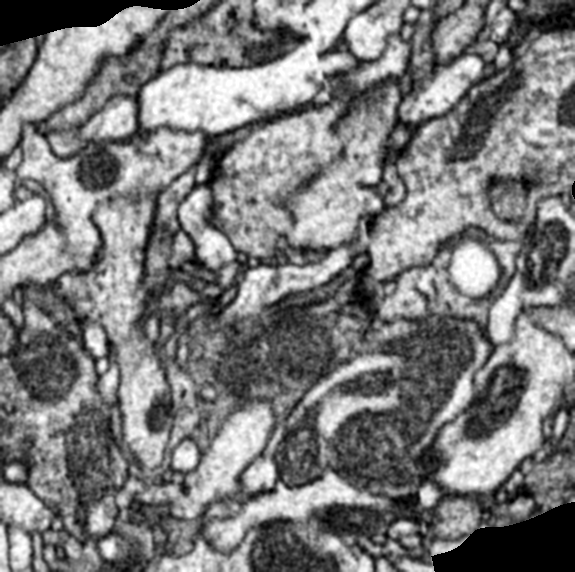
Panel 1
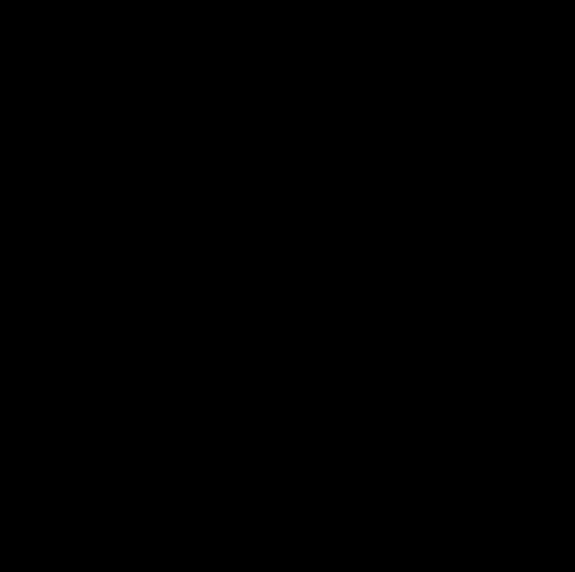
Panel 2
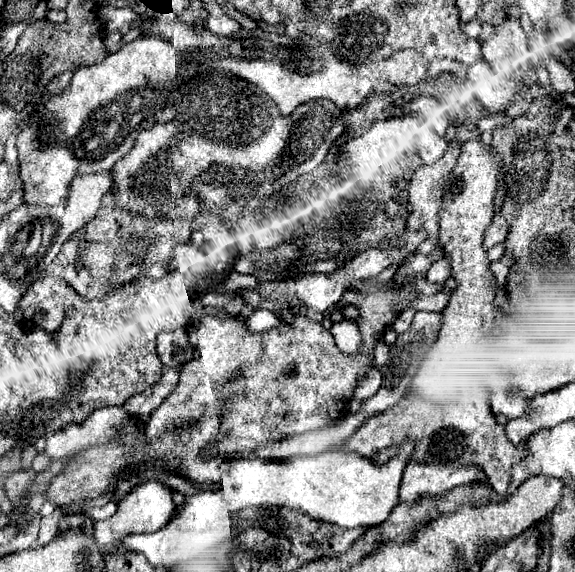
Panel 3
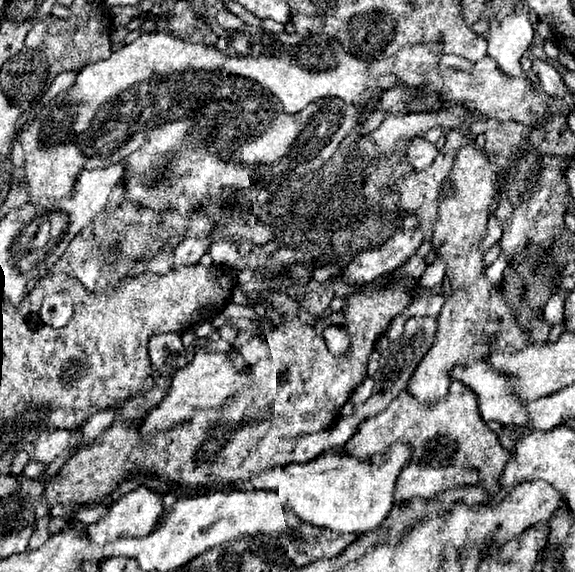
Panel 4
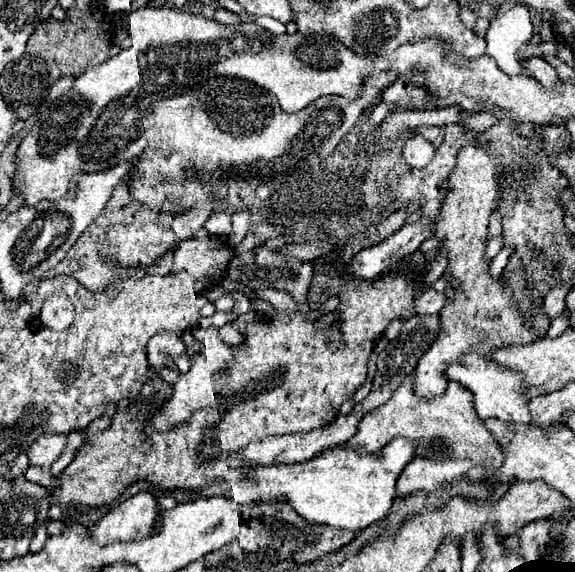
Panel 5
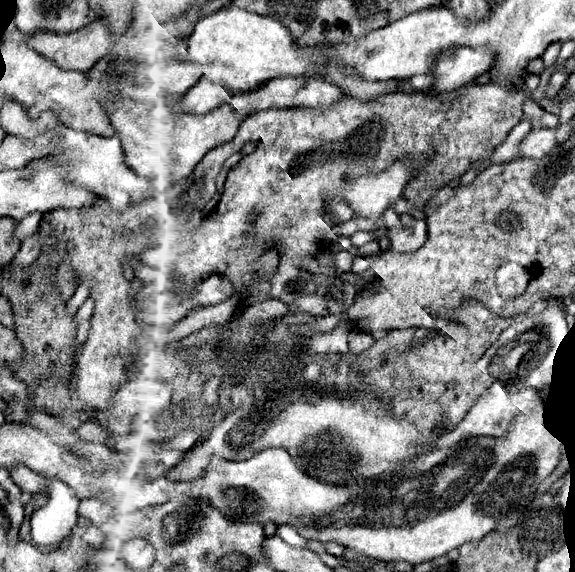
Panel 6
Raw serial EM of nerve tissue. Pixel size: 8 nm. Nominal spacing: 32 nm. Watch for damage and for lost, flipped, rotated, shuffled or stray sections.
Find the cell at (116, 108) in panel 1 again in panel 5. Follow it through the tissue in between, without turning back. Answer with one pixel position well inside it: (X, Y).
(422, 476)

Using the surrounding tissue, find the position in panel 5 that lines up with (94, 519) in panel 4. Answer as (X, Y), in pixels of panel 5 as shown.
(94, 521)

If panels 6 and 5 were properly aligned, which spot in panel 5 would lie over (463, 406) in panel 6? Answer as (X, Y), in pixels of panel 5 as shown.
(114, 200)

